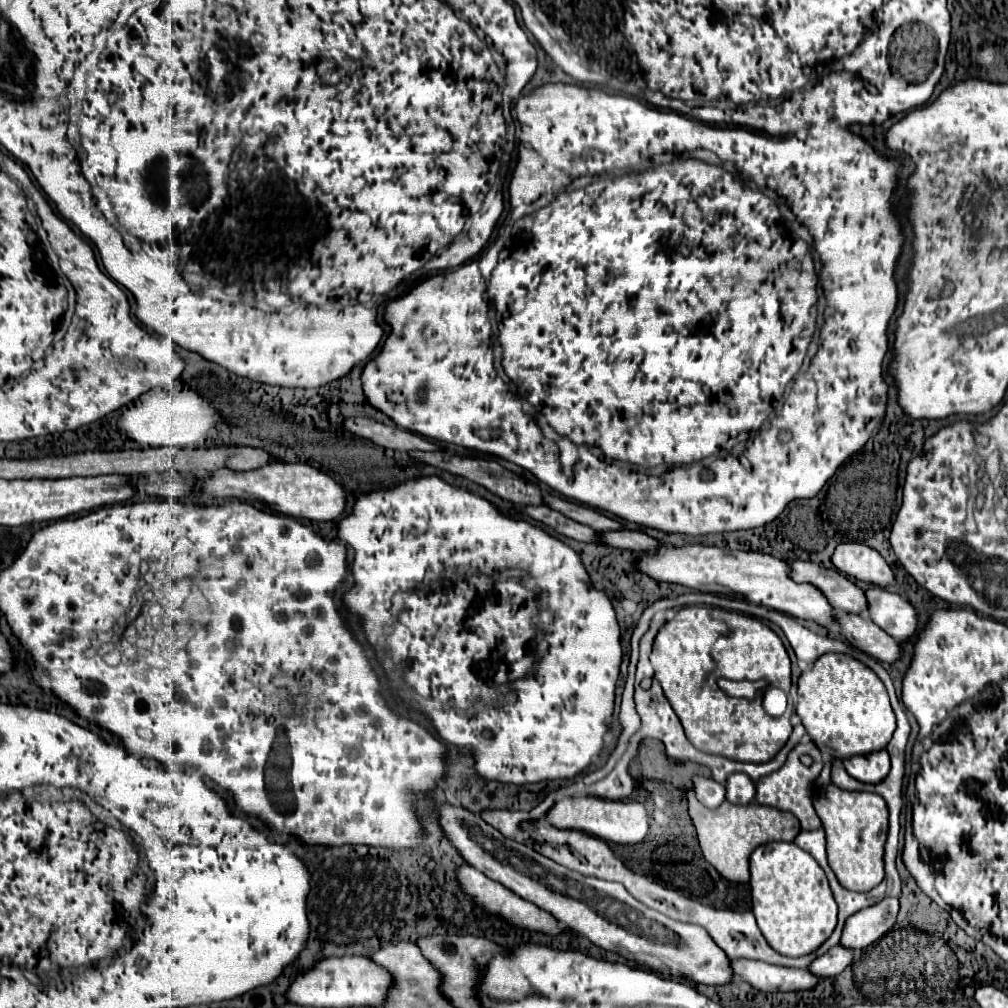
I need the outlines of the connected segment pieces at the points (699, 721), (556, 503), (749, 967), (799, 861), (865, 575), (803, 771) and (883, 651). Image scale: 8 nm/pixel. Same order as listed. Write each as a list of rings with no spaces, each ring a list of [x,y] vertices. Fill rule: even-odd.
[[[690,606],[659,630],[651,664],[671,708],[679,716],[687,738],[701,752],[735,758],[741,762],[769,762],[791,736],[793,704],[789,701],[791,660],[779,636],[758,618],[709,606]],[[719,678],[729,680],[767,680],[787,694],[785,714],[771,718],[759,706],[759,700],[731,698],[719,686]]]
[[[545,494],[545,498],[547,498],[545,502],[547,502],[549,508],[559,510],[561,514],[565,514],[567,518],[571,518],[571,520],[575,520],[575,522],[587,524],[587,526],[591,526],[591,528],[597,530],[597,532],[599,532],[599,530],[621,530],[621,528],[623,528],[617,520],[613,520],[613,518],[609,518],[609,516],[605,516],[605,514],[589,508],[589,506],[581,506],[581,504],[577,504],[577,502],[569,502],[569,500],[565,500],[565,498],[551,496],[551,494]]]
[[[735,960],[735,974],[753,984],[757,990],[767,992],[789,992],[789,990],[809,990],[821,978],[811,974],[807,968],[785,968],[757,960]]]
[[[769,842],[751,854],[751,896],[757,924],[783,956],[803,956],[817,950],[837,926],[837,902],[823,868],[797,844]]]
[[[859,542],[839,544],[831,560],[837,570],[869,584],[877,582],[875,586],[879,588],[889,588],[895,582],[895,574],[891,566],[885,562],[885,558],[865,544]]]
[[[801,742],[799,746],[795,746],[791,750],[791,754],[789,754],[789,758],[787,758],[783,768],[779,768],[775,774],[769,774],[767,778],[761,778],[757,782],[757,796],[755,796],[755,800],[759,804],[771,806],[771,808],[793,812],[799,818],[803,830],[817,830],[817,828],[821,828],[821,820],[815,814],[811,798],[813,798],[813,782],[819,778],[821,768],[823,768],[823,758],[821,758],[821,752],[817,750],[817,746],[813,742]],[[803,754],[809,754],[813,758],[811,766],[805,766],[799,760]]]
[[[839,614],[837,616],[843,636],[865,654],[873,656],[879,662],[895,664],[903,656],[903,648],[895,642],[887,632],[875,626],[869,618],[855,616],[855,614]]]

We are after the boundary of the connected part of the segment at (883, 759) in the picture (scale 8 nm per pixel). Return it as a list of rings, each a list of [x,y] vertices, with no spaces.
[[[887,750],[873,752],[869,756],[853,756],[845,760],[845,770],[849,776],[853,776],[859,782],[865,784],[877,784],[881,782],[889,772],[889,754]]]

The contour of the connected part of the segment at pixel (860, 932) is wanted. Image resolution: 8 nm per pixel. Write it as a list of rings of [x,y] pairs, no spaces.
[[[885,898],[883,902],[867,910],[859,910],[855,916],[847,918],[841,944],[855,950],[873,944],[895,926],[897,914],[899,914],[899,898]]]

